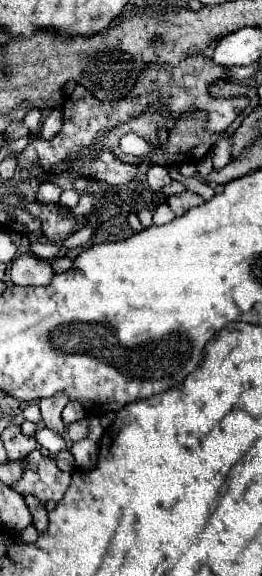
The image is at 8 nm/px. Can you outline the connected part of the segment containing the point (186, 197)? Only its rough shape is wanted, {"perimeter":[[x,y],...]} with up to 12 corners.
{"perimeter":[[183,191],[167,197],[175,215],[203,203],[197,193]]}

